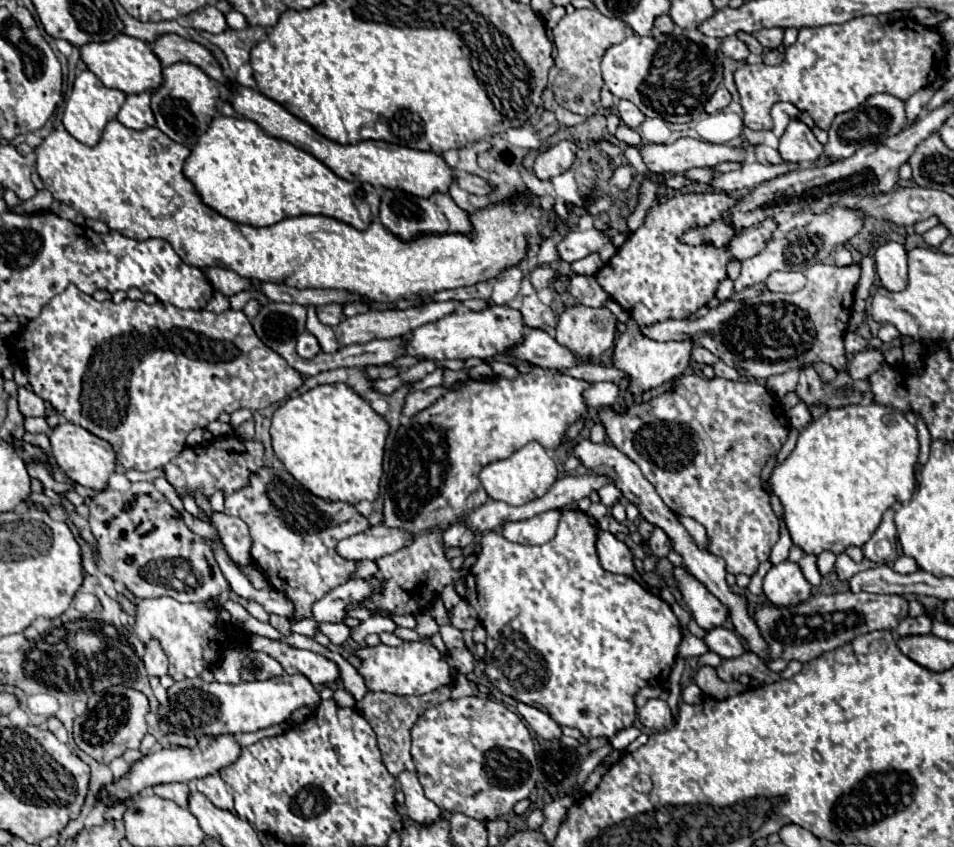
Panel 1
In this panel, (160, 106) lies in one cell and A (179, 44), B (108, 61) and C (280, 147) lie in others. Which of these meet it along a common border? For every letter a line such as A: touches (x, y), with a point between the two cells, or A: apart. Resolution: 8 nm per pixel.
A: touches (197, 67)
B: touches (161, 82)
C: touches (204, 131)

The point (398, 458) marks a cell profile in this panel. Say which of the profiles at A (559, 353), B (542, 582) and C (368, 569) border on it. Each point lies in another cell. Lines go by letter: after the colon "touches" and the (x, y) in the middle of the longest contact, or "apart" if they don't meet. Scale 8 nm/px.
A: touches (544, 367)
B: touches (464, 583)
C: touches (376, 567)

